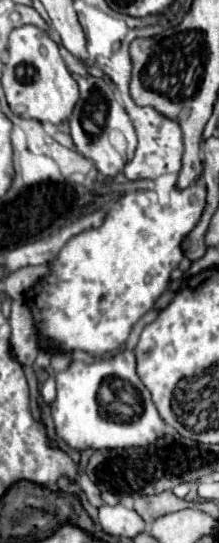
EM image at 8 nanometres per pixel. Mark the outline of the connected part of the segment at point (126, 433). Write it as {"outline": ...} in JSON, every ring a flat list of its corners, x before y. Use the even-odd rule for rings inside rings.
{"outline":[[127,349,117,353,117,355,113,355,111,359,97,359,91,365,85,365,81,361,73,361,73,365,67,371,57,373,55,379,57,379,57,399,51,405,51,413,53,413,53,421,55,421,55,431,57,431,57,435,63,441,67,441,77,451,83,451,87,447,91,447,91,449,149,447,159,437,163,437,165,431,167,431,165,421,161,419,157,407,151,401,151,393,147,391,147,387,141,383,139,375,137,375,135,355,131,351,127,351],[111,375,127,379,141,393,141,401,145,403,145,409,143,409,143,415,135,417,131,423,115,423,115,421,109,421,109,419,101,417,101,413,99,413,97,391,99,391,101,381,105,377,111,377]]}

